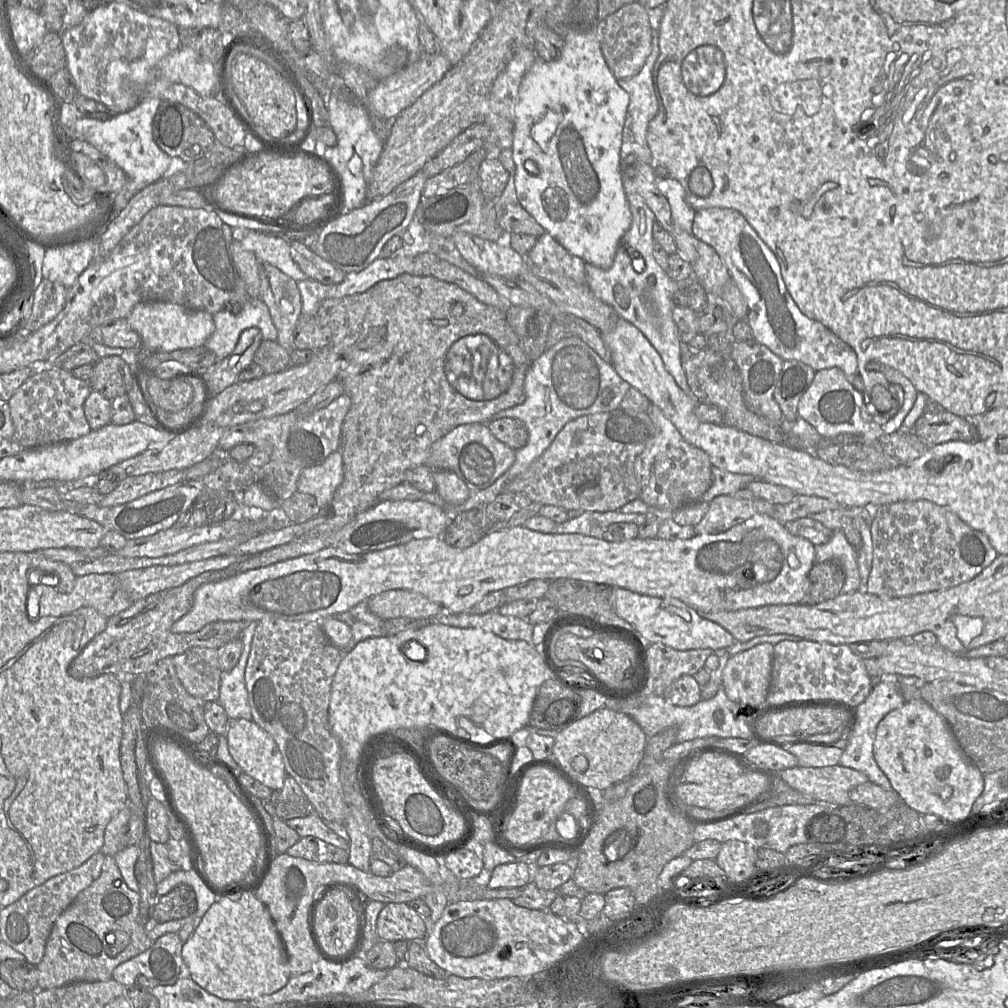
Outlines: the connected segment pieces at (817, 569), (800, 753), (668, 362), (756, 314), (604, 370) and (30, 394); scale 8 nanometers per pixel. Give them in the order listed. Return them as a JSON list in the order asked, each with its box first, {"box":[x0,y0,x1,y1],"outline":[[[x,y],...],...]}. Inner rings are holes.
[{"box":[804,561,844,604],"outline":[[[836,561],[814,563],[808,573],[808,593],[804,604],[817,604],[841,594],[844,571]]]},{"box":[782,744,844,767],"outline":[[[808,744],[784,745],[782,748],[797,757],[799,767],[837,765],[844,751],[836,746],[826,747]]]},{"box":[586,178,692,395],"outline":[[[625,178],[623,185],[632,213],[631,226],[622,237],[614,262],[609,269],[601,269],[586,263],[587,284],[597,297],[612,306],[621,318],[636,326],[646,336],[660,354],[667,371],[678,386],[689,395],[692,391],[681,363],[681,343],[685,337],[674,322],[672,313],[675,307],[674,293],[680,289],[687,289],[690,280],[675,281],[658,265],[653,256],[652,230],[656,221],[655,215],[638,193],[634,179]],[[630,250],[634,250],[635,253],[633,260]]]},{"box":[692,207,858,378],"outline":[[[718,207],[698,210],[692,230],[695,237],[710,245],[721,257],[746,299],[748,324],[756,342],[768,347],[784,361],[797,360],[815,371],[837,367],[848,378],[858,374],[856,352],[822,323],[801,312],[786,288],[775,254],[741,213]]]},{"box":[421,335,631,519],"outline":[[[568,335],[553,347],[546,349],[546,351],[538,359],[531,363],[531,366],[527,371],[524,383],[524,390],[526,395],[524,402],[498,412],[492,419],[497,420],[500,418],[517,418],[523,421],[528,429],[528,442],[524,447],[515,451],[516,457],[512,466],[489,487],[480,491],[472,491],[468,499],[458,506],[447,504],[437,494],[436,491],[424,493],[421,500],[437,505],[446,512],[451,512],[451,519],[454,514],[473,508],[483,508],[487,503],[491,502],[497,495],[504,491],[504,486],[506,483],[527,470],[527,468],[546,451],[560,430],[569,421],[581,416],[617,409],[620,407],[624,396],[630,388],[631,385],[620,377],[612,363],[608,363],[602,359],[588,344],[586,344],[579,337],[575,335]]]},{"box":[8,365,91,449],"outline":[[[41,365],[8,401],[14,425],[12,440],[24,449],[70,441],[91,432],[84,414],[84,402],[91,393],[89,382],[60,368]]]}]

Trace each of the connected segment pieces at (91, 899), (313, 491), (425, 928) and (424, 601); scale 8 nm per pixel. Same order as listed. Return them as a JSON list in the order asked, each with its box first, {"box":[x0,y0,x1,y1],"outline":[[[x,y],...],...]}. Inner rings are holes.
[{"box":[36,856,152,990],"outline":[[[105,856],[105,860],[102,866],[101,874],[98,879],[92,882],[92,884],[81,891],[76,899],[73,901],[73,903],[56,919],[56,921],[53,924],[53,927],[51,929],[51,932],[49,934],[49,937],[46,942],[45,946],[45,952],[43,955],[42,960],[36,965],[37,970],[38,970],[38,990],[47,990],[47,989],[54,989],[54,988],[59,988],[71,983],[75,982],[98,982],[98,981],[108,981],[112,979],[112,973],[113,970],[120,965],[123,962],[126,962],[130,960],[131,958],[141,954],[142,952],[146,951],[148,948],[152,946],[152,942],[147,936],[147,933],[142,925],[141,921],[141,914],[140,914],[140,894],[139,892],[134,892],[132,891],[127,884],[125,883],[121,872],[116,865],[115,859],[113,856]],[[114,931],[124,931],[130,936],[130,942],[128,946],[117,956],[115,957],[110,957],[107,954],[107,947],[108,943],[106,941],[106,936],[109,933],[113,933]]]},{"box":[297,450,343,506],"outline":[[[339,450],[332,452],[322,463],[303,468],[297,490],[315,497],[319,506],[328,506],[343,481],[343,457]]]},{"box":[376,903,431,941],"outline":[[[386,903],[380,911],[376,929],[379,940],[424,941],[431,932],[431,918],[423,918],[407,903]]]},{"box":[367,590,442,619],"outline":[[[388,590],[367,601],[369,610],[380,619],[434,619],[442,607],[425,596],[409,590]]]}]

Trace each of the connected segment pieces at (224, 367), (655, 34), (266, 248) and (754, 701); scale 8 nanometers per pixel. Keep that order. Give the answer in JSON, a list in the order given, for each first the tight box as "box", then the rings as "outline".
[{"box":[205,327,262,396],"outline":[[[256,327],[241,333],[233,352],[205,374],[213,396],[237,382],[239,373],[254,362],[254,355],[262,341],[262,333]]]},{"box":[618,29,659,164],"outline":[[[654,29],[652,30],[652,50],[641,71],[637,75],[630,78],[618,80],[619,85],[630,95],[630,103],[627,109],[623,128],[621,159],[623,159],[627,152],[629,152],[631,155],[635,155],[639,161],[653,164],[652,153],[647,143],[647,130],[650,121],[655,117],[659,110],[658,99],[653,84],[653,68],[659,53],[659,29]]]},{"box":[232,228,309,282],"outline":[[[232,228],[233,229],[233,240],[240,242],[242,247],[246,250],[252,251],[257,260],[258,260],[258,269],[259,269],[259,262],[266,262],[270,265],[278,268],[281,272],[292,278],[294,281],[299,282],[305,279],[309,279],[298,267],[298,265],[292,260],[290,257],[290,244],[283,240],[280,237],[276,237],[273,235],[263,234],[261,232],[256,232],[249,228]]]},{"box":[722,644,774,706],"outline":[[[758,644],[731,656],[722,673],[727,697],[739,705],[758,706],[767,701],[774,645]]]}]

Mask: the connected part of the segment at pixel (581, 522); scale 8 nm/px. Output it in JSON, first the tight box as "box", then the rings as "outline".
{"box":[554,510,646,538],"outline":[[[621,510],[614,511],[584,511],[580,516],[570,518],[557,524],[554,534],[578,533],[585,536],[602,538],[607,528],[617,522],[633,522],[640,526],[646,519],[646,515],[639,513],[623,513]]]}

